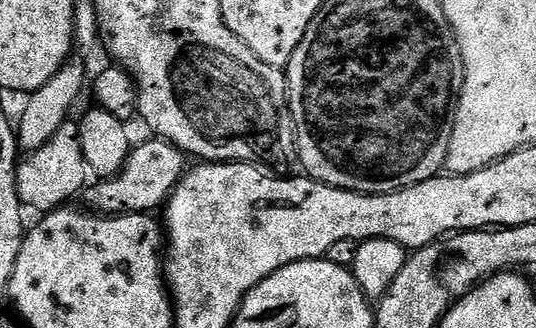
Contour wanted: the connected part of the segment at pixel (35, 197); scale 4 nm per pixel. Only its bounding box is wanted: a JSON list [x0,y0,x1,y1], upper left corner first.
[16,121,86,212]

